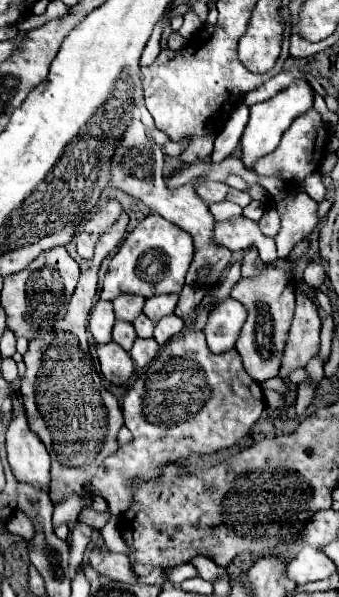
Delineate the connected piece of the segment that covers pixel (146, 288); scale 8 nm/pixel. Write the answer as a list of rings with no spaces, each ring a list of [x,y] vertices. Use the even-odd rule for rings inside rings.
[[[149,215],[127,235],[117,255],[111,259],[103,279],[101,299],[113,301],[117,295],[123,293],[141,295],[145,299],[161,293],[179,293],[187,269],[193,261],[193,253],[195,253],[193,237],[187,231],[163,219],[161,215]]]

